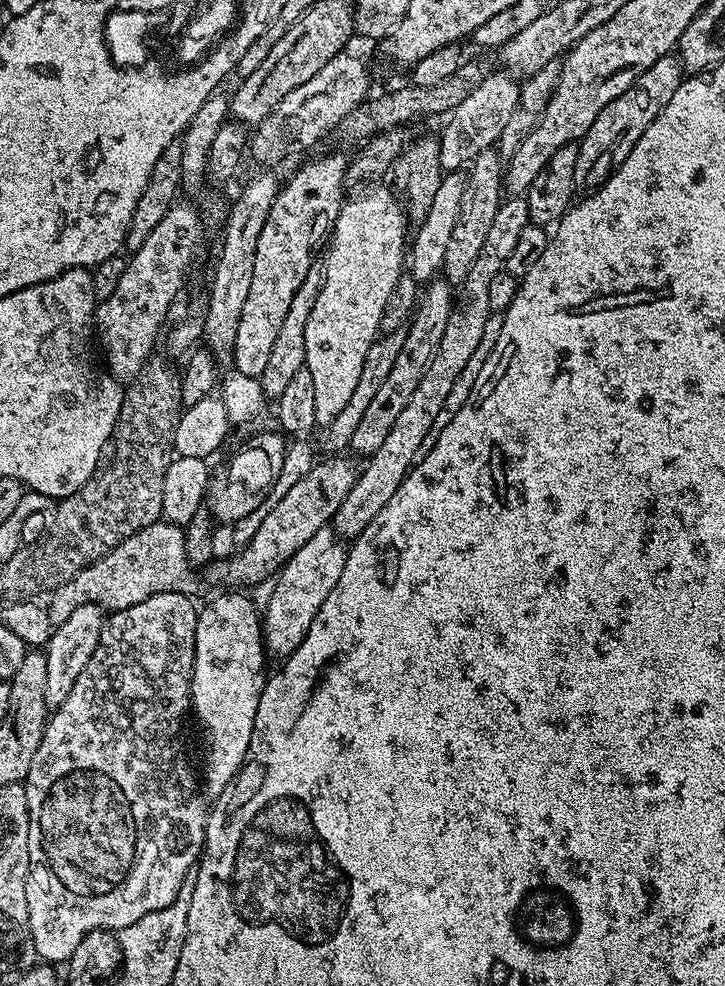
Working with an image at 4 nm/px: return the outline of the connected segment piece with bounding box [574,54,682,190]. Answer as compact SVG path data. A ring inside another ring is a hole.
M669 54L658 58L650 70L646 70L614 102L607 104L594 118L594 126L578 141L578 162L574 162L574 186L577 190L595 190L608 181L622 161L628 157L630 150L646 134L646 126L674 98L682 79L682 65L675 55Z

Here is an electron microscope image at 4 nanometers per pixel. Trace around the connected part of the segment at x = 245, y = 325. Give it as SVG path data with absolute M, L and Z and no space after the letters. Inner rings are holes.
M335 151L302 165L288 181L285 179L274 198L274 206L270 206L270 218L266 218L266 226L262 226L258 251L254 254L250 295L242 309L242 322L238 322L238 338L232 355L235 371L259 378L266 370L266 362L270 362L270 350L274 350L274 341L278 338L278 330L282 330L286 310L290 310L290 302L294 302L294 294L298 294L306 274L313 271L312 259L316 256L316 247L325 243L332 225L336 223L346 199L344 176L346 180L350 160L344 157L347 155L343 151Z

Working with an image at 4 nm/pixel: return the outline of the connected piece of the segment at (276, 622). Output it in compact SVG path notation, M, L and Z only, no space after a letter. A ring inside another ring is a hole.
M327 527L318 530L318 534L314 534L314 538L310 538L310 542L306 542L306 546L296 551L280 569L275 581L276 589L268 600L268 609L265 607L262 612L264 646L271 655L273 652L279 658L287 658L294 650L298 650L318 610L322 610L326 598L330 598L330 594L338 586L347 566L347 558L345 541L331 527Z

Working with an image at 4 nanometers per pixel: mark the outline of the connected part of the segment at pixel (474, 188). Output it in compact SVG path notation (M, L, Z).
M490 147L482 154L478 154L478 158L474 158L466 168L462 206L458 206L458 222L454 222L454 230L450 234L450 243L446 246L446 258L442 269L443 279L449 284L458 286L466 282L466 274L470 274L474 258L478 258L479 252L482 251L486 233L490 231L490 222L494 222L494 214L498 214L501 199L502 157L495 147Z

